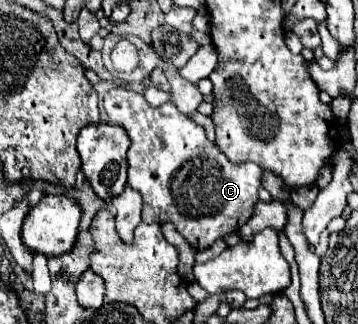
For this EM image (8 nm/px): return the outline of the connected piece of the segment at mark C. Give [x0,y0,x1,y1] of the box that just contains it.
[104,88,262,250]

